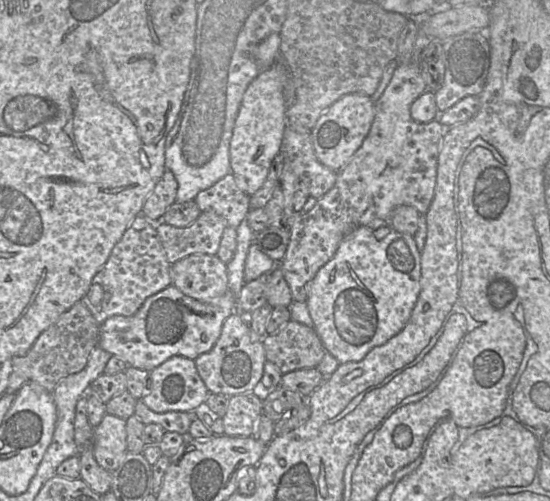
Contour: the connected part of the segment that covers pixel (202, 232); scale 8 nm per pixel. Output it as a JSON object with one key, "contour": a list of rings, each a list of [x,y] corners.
{"contour":[[[212,211],[201,212],[199,217],[184,228],[174,227],[163,222],[157,223],[157,234],[166,253],[169,263],[173,264],[194,254],[216,255],[227,221]]]}

